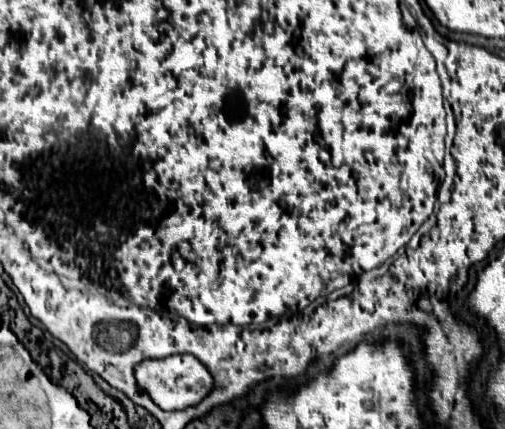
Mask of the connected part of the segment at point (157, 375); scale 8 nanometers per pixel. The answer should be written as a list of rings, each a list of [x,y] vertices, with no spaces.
[[[175,354],[169,358],[143,360],[135,366],[135,380],[141,390],[145,390],[161,410],[183,410],[197,404],[213,388],[213,378],[209,370],[191,354]]]

